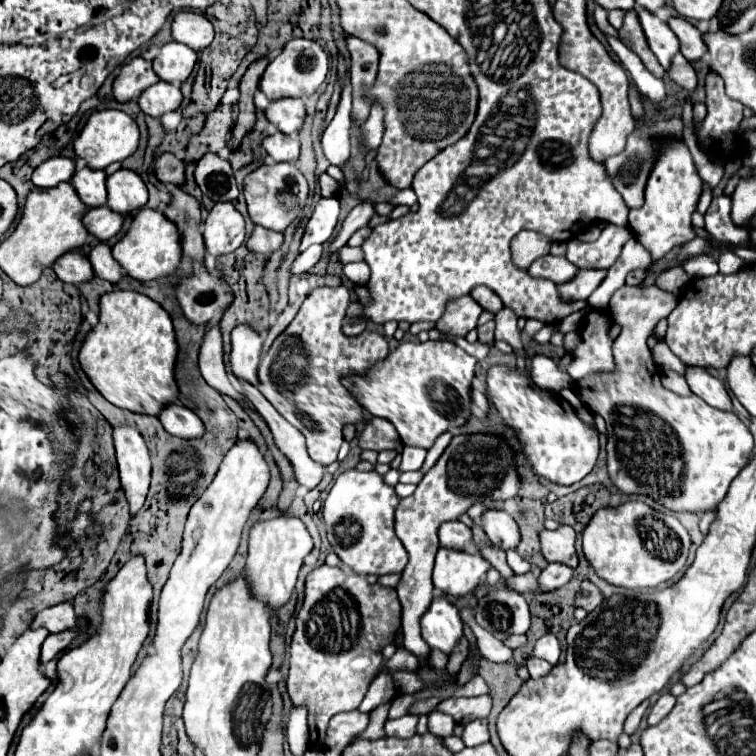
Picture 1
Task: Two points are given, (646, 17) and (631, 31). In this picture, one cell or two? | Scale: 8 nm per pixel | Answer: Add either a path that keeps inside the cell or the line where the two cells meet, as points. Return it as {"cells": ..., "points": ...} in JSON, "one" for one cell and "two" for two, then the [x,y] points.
{"cells":"two","points":[[633,9],[638,15],[649,49],[664,67],[664,70],[667,71]]}

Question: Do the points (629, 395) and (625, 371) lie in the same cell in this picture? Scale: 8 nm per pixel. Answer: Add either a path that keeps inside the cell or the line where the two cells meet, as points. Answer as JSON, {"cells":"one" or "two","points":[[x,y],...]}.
{"cells":"one","points":[[624,383]]}

